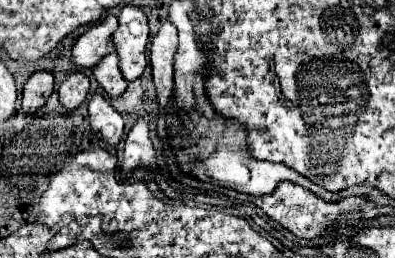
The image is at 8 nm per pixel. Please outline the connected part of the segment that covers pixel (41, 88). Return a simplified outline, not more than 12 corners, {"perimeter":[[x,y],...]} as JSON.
{"perimeter":[[34,73],[22,97],[22,111],[36,113],[50,97],[54,77]]}

